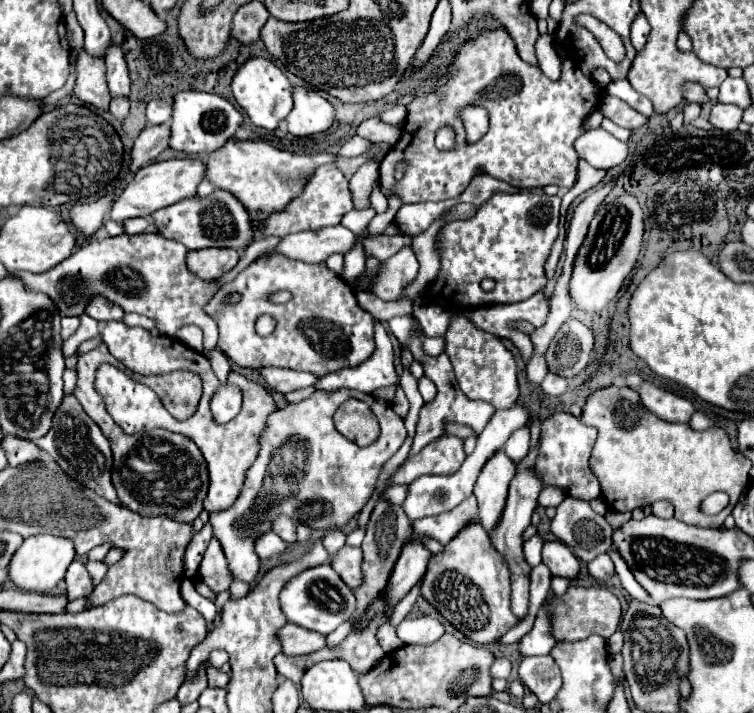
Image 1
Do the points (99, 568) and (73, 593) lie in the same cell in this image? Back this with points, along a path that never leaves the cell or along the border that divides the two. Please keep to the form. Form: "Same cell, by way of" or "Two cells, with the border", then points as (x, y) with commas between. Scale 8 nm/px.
Two cells, with the border (85, 560), (86, 568), (88, 569), (88, 572), (90, 573), (90, 576), (92, 577), (93, 583), (95, 585)

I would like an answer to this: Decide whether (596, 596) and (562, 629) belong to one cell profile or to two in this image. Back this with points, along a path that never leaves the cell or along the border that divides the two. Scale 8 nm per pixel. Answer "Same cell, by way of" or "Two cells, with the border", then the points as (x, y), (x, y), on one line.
Same cell, by way of (585, 617)

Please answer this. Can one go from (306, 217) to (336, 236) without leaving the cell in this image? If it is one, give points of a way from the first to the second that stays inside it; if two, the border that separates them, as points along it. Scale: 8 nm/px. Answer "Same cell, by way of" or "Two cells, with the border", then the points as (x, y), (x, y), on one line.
Two cells, with the border (282, 237), (287, 236), (288, 234), (300, 233), (305, 231), (316, 231), (324, 229), (325, 227), (341, 225)

